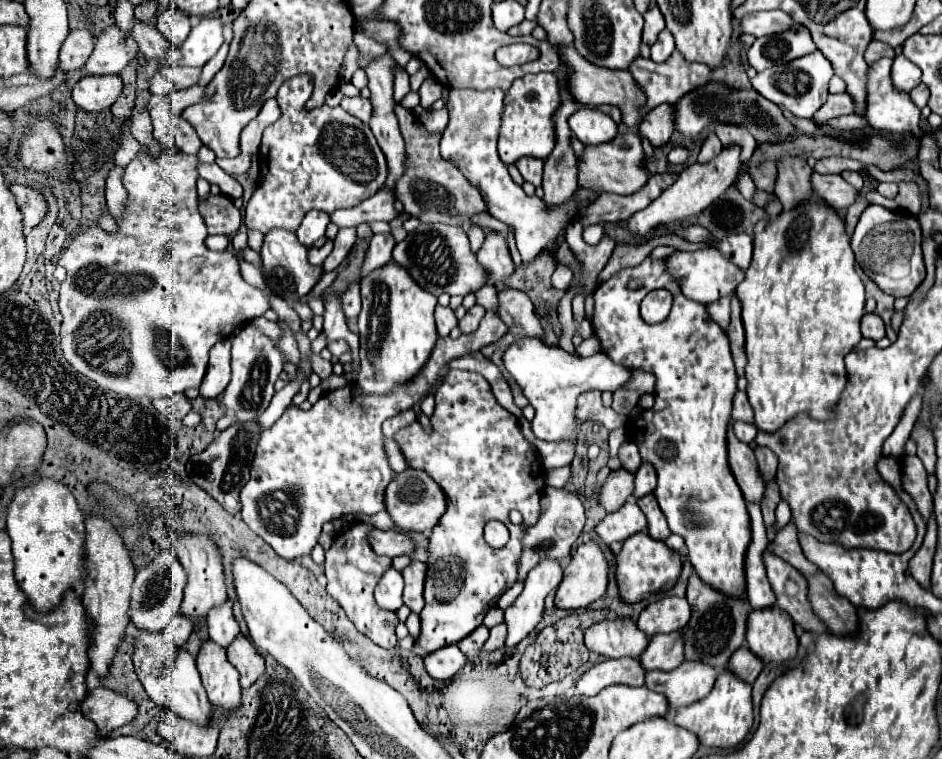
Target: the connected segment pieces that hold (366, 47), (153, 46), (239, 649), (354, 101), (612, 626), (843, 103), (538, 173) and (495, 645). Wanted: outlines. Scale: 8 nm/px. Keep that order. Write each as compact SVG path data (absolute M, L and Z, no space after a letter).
M356 27L354 43L356 43L358 51L360 51L358 65L361 69L365 69L366 65L368 65L376 55L384 55L384 53L386 53L386 45L378 43L378 41L372 39L370 35L362 35L362 27Z
M136 17L132 25L132 37L138 41L140 53L146 59L160 59L164 63L166 53L172 49L172 45L168 45L168 41L162 37L162 33L152 23L138 21Z
M242 633L226 647L228 661L238 669L240 673L240 685L248 687L252 685L262 673L264 673L264 659L256 651L256 647L246 639Z
M344 97L344 99L342 99L342 107L344 107L350 115L362 119L364 123L368 123L368 117L372 115L372 105L370 105L370 101L364 99L364 97Z
M614 619L592 625L586 633L586 645L592 653L608 659L640 657L648 647L648 637L640 633L632 619Z
M848 93L828 95L828 101L818 109L818 113L814 117L818 121L826 121L826 119L832 119L832 117L854 113L854 109L856 109L856 105L854 105L854 101L852 101L852 97Z
M520 157L520 161L516 161L518 171L522 173L524 181L532 183L534 187L540 187L542 183L542 167L544 167L544 159L536 159L536 157Z
M500 623L496 627L490 629L490 637L488 641L484 643L484 651L494 651L494 649L500 649L504 647L504 641L506 641L506 623Z

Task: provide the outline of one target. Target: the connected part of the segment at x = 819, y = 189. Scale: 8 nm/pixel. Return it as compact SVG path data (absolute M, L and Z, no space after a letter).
M812 173L812 189L822 199L826 199L832 207L836 207L836 211L840 211L840 213L846 213L846 209L860 195L860 191L856 187L852 187L850 183L846 183L840 175Z

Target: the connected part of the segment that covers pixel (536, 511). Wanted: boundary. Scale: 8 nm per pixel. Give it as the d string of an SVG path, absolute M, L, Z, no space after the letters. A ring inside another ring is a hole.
M450 369L436 389L436 405L430 417L430 427L424 429L420 423L412 423L400 429L394 435L394 441L406 457L408 467L426 471L440 485L448 503L444 515L432 529L428 543L428 571L424 581L426 607L420 613L422 633L416 639L416 645L422 653L432 653L470 635L478 625L482 625L484 615L492 605L498 603L500 595L516 583L522 555L522 537L528 525L536 525L540 517L540 497L546 487L546 471L540 465L534 449L522 435L518 419L498 405L488 381L470 371ZM514 509L520 511L524 517L522 525L514 525L510 521L508 515ZM492 519L502 521L510 531L510 541L502 549L494 549L484 541L484 525Z

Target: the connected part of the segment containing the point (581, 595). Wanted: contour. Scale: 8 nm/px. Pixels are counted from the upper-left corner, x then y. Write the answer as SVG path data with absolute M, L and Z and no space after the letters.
M594 541L578 545L574 557L564 569L564 579L556 591L556 607L576 611L586 609L590 603L606 593L608 563L604 553Z

